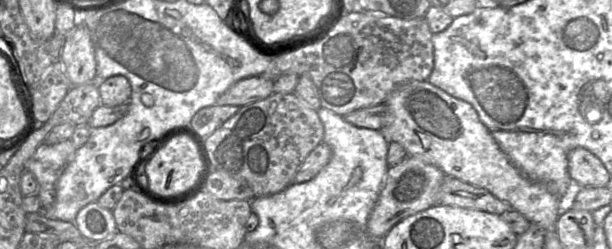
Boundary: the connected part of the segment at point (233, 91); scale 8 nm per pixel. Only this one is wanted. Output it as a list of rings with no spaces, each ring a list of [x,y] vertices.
[[[262,76],[241,79],[227,89],[217,100],[216,105],[234,105],[242,107],[273,94],[274,81]]]

